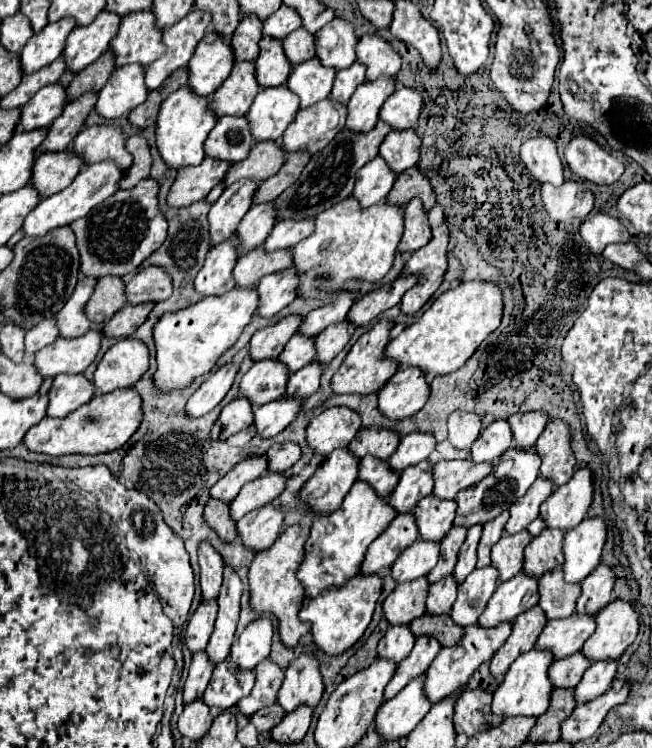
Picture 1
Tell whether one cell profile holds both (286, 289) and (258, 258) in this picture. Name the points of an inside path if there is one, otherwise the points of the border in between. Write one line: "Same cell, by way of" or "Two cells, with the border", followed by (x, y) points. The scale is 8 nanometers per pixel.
Two cells, with the border (257, 287), (264, 276), (272, 272), (279, 272), (281, 269), (290, 268), (293, 265)

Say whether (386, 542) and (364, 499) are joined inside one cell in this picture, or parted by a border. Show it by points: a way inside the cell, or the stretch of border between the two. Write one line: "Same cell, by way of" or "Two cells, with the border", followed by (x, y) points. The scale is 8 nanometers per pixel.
Two cells, with the border (361, 571), (366, 550), (388, 528), (388, 524), (399, 513)

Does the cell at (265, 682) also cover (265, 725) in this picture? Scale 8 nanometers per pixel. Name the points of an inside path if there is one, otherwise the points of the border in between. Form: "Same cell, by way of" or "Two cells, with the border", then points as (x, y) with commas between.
Two cells, with the border (250, 717), (256, 714), (256, 712), (258, 712), (260, 708), (271, 706), (272, 704), (275, 704), (277, 701)

